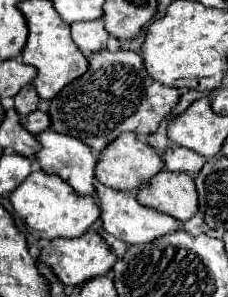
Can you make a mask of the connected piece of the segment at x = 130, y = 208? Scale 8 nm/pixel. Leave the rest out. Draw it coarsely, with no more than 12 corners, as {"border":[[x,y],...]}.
{"border":[[94,184],[104,230],[144,244],[178,228],[132,192]]}

